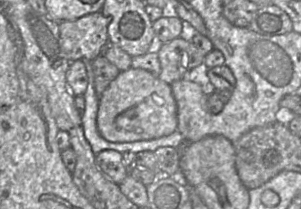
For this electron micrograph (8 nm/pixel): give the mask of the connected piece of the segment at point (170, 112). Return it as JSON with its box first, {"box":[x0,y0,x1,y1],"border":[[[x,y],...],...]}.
{"box":[96,69,178,142],"border":[[[144,69],[121,71],[99,99],[96,124],[100,135],[110,142],[151,140],[172,134],[178,128],[178,117],[171,84]]]}

